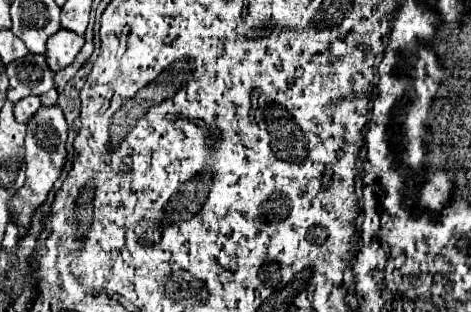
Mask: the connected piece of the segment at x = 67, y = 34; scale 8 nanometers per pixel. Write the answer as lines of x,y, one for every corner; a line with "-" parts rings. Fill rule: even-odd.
68,29
56,31
48,39
48,51
46,51
46,61
52,71
60,71
66,65
74,61
74,57
80,53
84,45
84,37
78,33
72,33

